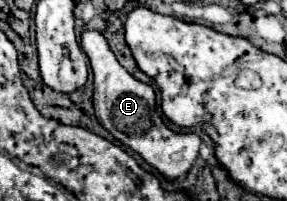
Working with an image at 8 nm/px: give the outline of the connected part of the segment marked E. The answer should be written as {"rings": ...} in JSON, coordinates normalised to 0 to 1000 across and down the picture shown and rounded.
{"rings":[[[293,149],[279,179],[279,219],[293,259],[314,289],[314,338],[328,378],[328,547],[334,587],[348,617],[432,726],[460,736],[481,756],[530,836],[564,856],[578,886],[634,886],[690,786],[690,736],[697,736],[697,677],[662,657],[662,667],[620,667],[592,647],[557,567],[544,557],[544,468],[537,448],[481,408],[467,378],[439,358],[439,338],[418,328],[404,279],[390,269],[369,189],[341,149]]]}

